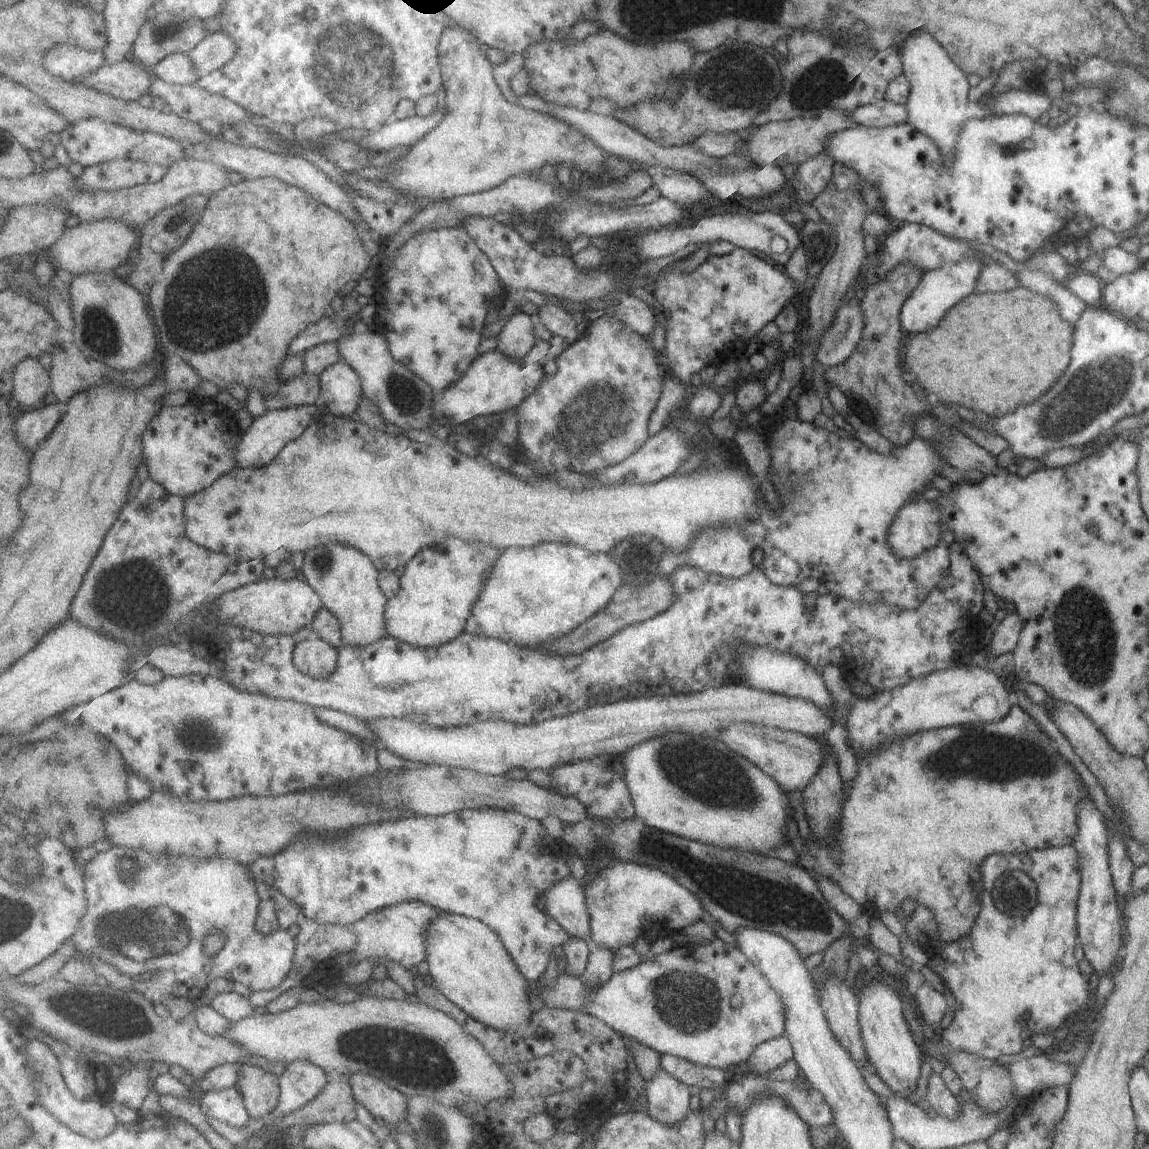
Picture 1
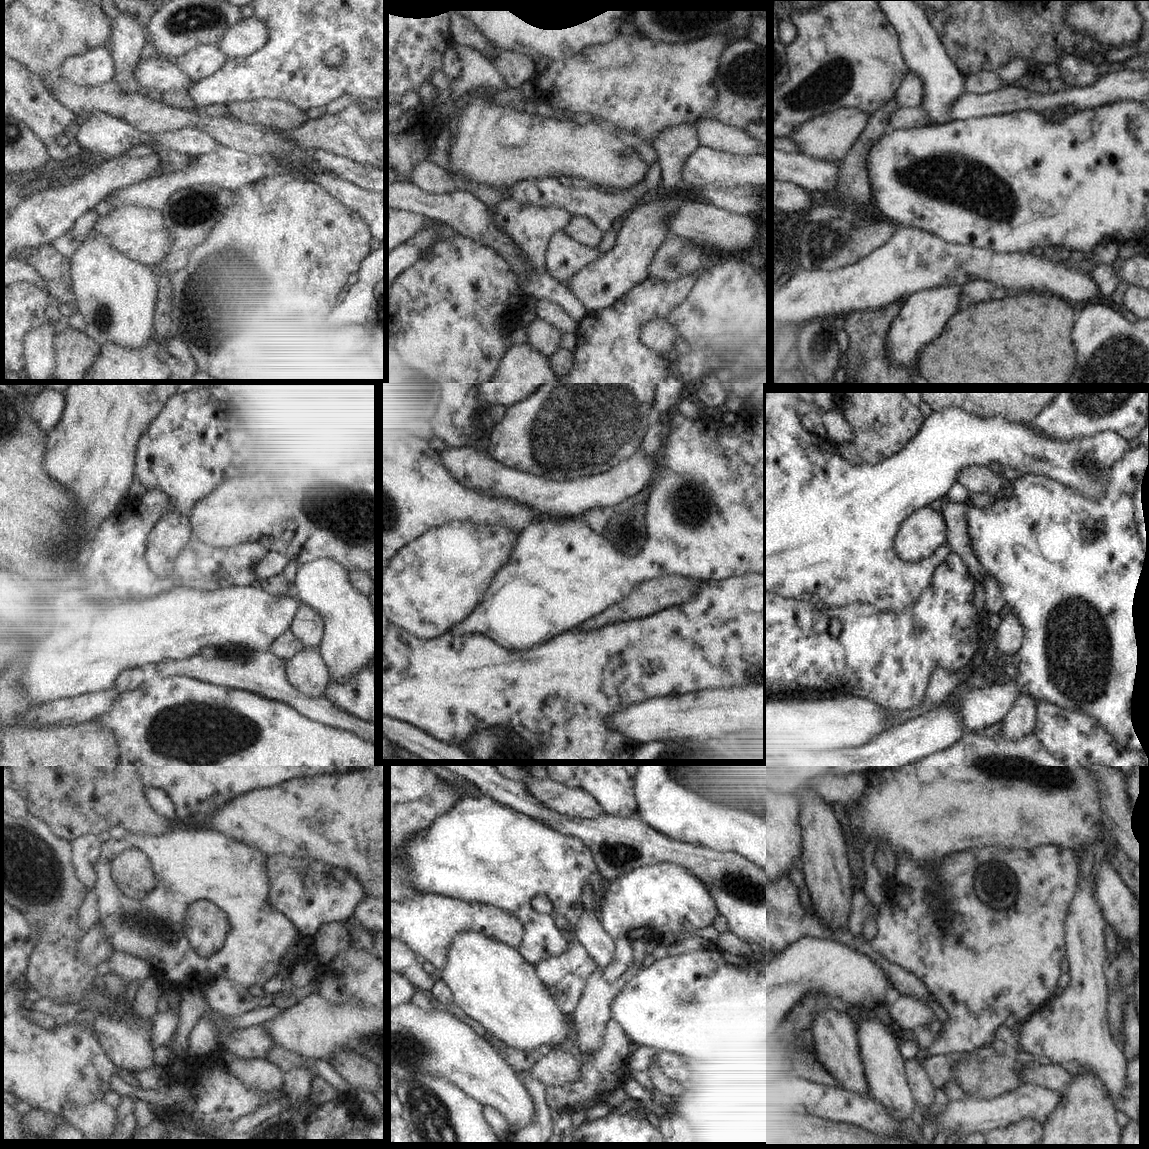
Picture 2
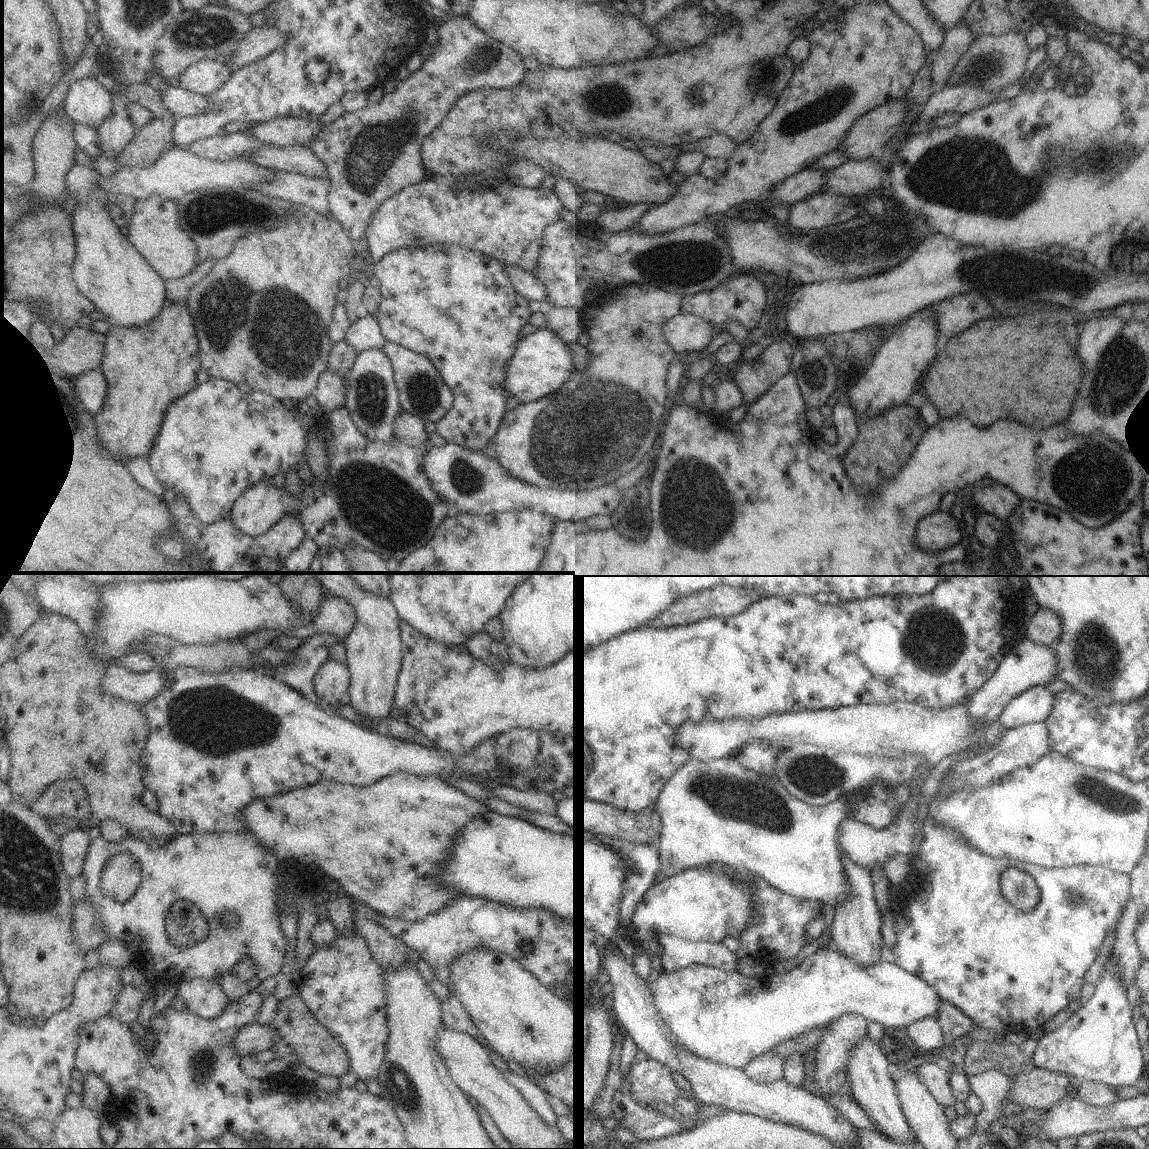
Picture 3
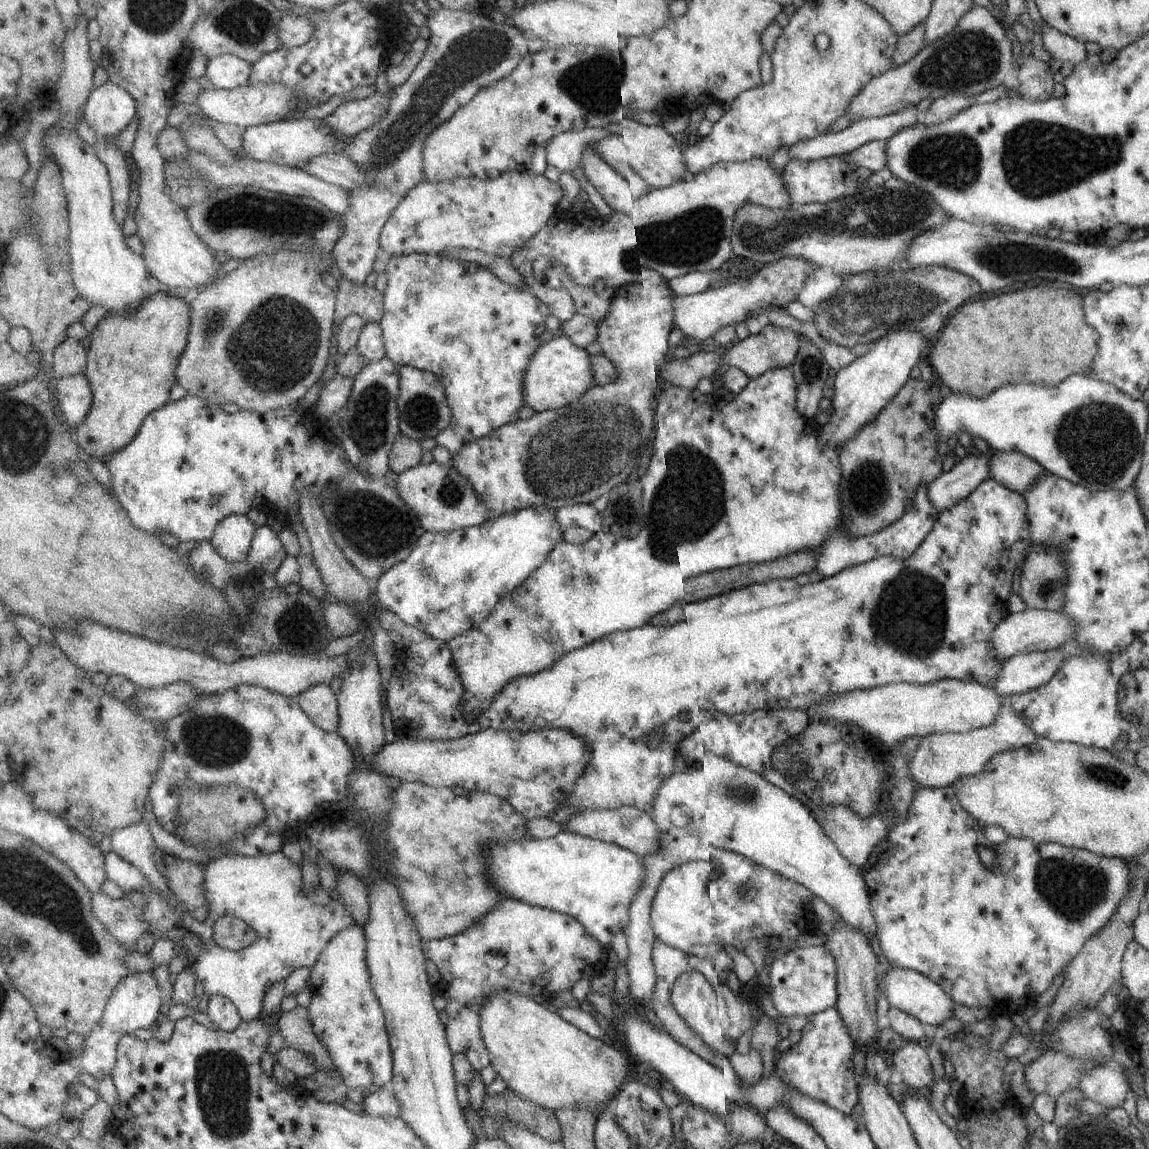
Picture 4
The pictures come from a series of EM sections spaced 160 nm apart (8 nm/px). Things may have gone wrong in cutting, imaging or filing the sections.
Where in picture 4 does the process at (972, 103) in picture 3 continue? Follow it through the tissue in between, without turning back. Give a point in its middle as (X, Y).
(842, 143)

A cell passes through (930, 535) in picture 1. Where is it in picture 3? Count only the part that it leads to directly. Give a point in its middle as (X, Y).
(940, 529)

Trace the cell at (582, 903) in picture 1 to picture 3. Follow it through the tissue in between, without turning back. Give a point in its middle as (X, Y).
(635, 1006)

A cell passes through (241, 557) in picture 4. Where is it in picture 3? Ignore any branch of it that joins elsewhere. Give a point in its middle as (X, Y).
(379, 495)

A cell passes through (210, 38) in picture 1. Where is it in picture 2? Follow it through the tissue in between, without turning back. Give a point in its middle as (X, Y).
(250, 36)

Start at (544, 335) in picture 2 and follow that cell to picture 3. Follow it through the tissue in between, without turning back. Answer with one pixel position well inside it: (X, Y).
(571, 324)

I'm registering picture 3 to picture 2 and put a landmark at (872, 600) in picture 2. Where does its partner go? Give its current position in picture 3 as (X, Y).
(890, 607)

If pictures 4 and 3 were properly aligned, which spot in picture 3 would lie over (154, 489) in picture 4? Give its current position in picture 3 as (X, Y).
(177, 468)

